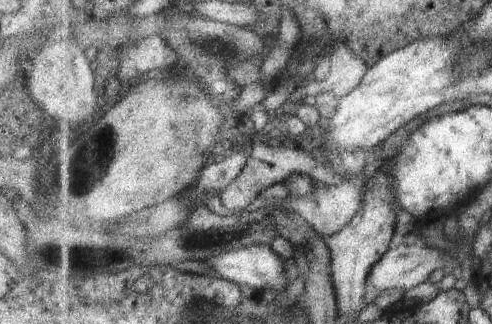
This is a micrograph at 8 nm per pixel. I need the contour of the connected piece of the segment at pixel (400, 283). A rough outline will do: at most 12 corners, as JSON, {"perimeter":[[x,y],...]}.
{"perimeter":[[399,245],[374,267],[370,288],[422,285],[448,257]]}

